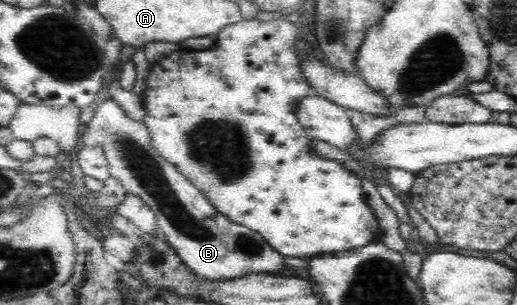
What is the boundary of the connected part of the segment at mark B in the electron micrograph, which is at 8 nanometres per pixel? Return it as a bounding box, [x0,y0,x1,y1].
[80,96,291,280]

